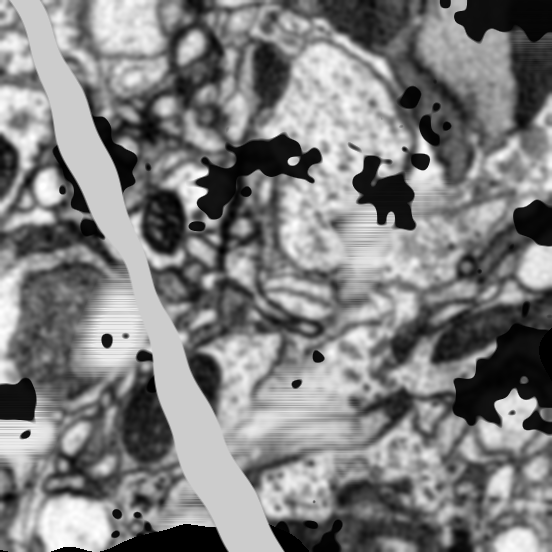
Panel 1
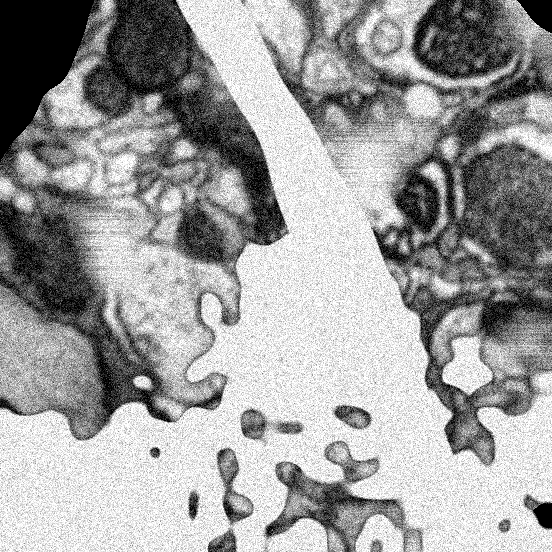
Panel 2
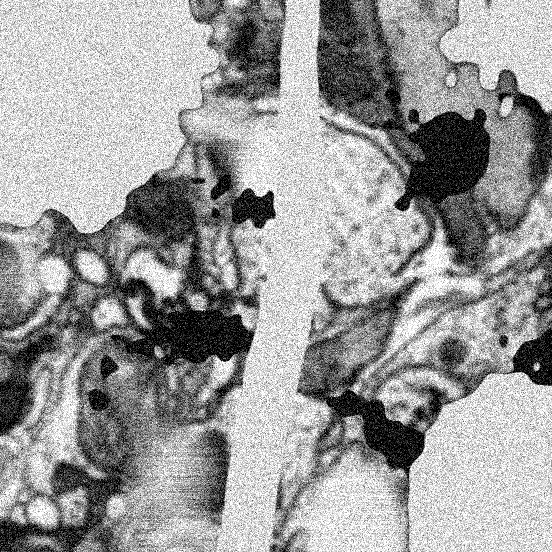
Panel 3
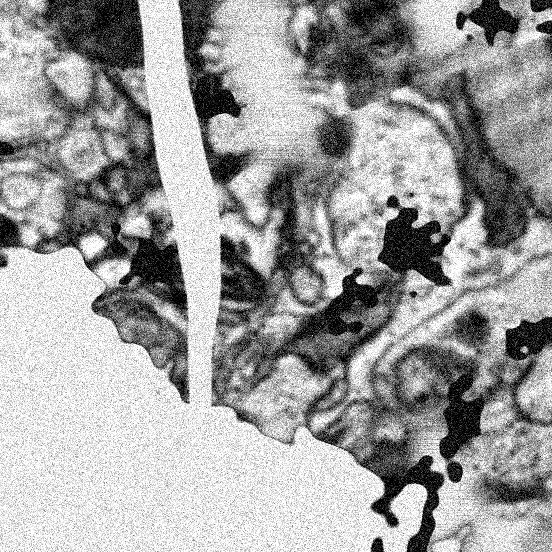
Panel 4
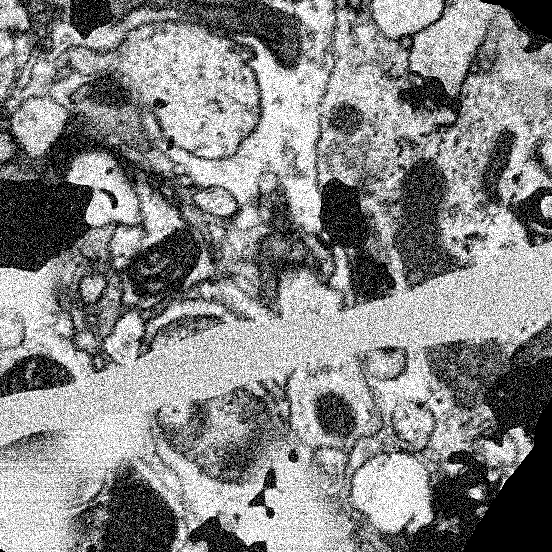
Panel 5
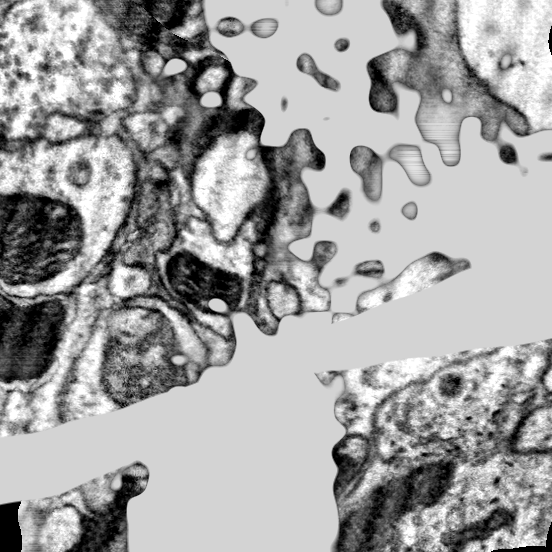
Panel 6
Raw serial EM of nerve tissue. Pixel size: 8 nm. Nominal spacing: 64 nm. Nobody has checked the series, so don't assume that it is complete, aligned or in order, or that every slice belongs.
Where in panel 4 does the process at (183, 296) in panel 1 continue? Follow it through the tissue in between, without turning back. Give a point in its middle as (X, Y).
(230, 317)

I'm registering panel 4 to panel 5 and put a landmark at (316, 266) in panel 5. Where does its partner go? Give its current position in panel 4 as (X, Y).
(316, 392)

